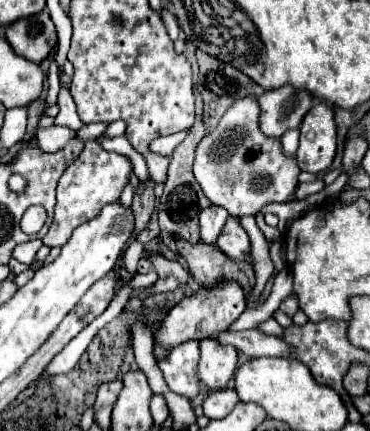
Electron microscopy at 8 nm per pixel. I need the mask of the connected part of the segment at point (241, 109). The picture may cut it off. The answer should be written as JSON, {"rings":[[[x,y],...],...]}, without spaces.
{"rings":[[[256,96],[238,98],[226,110],[226,114],[220,118],[218,126],[212,132],[208,132],[196,146],[194,176],[196,176],[198,184],[200,184],[200,188],[204,190],[206,198],[212,204],[224,206],[232,216],[254,216],[266,204],[286,202],[286,200],[290,200],[294,196],[294,190],[298,186],[300,168],[296,164],[296,158],[284,154],[280,138],[270,138],[270,136],[262,134],[262,130],[258,126],[258,118],[260,118],[260,110],[258,110]]]}

